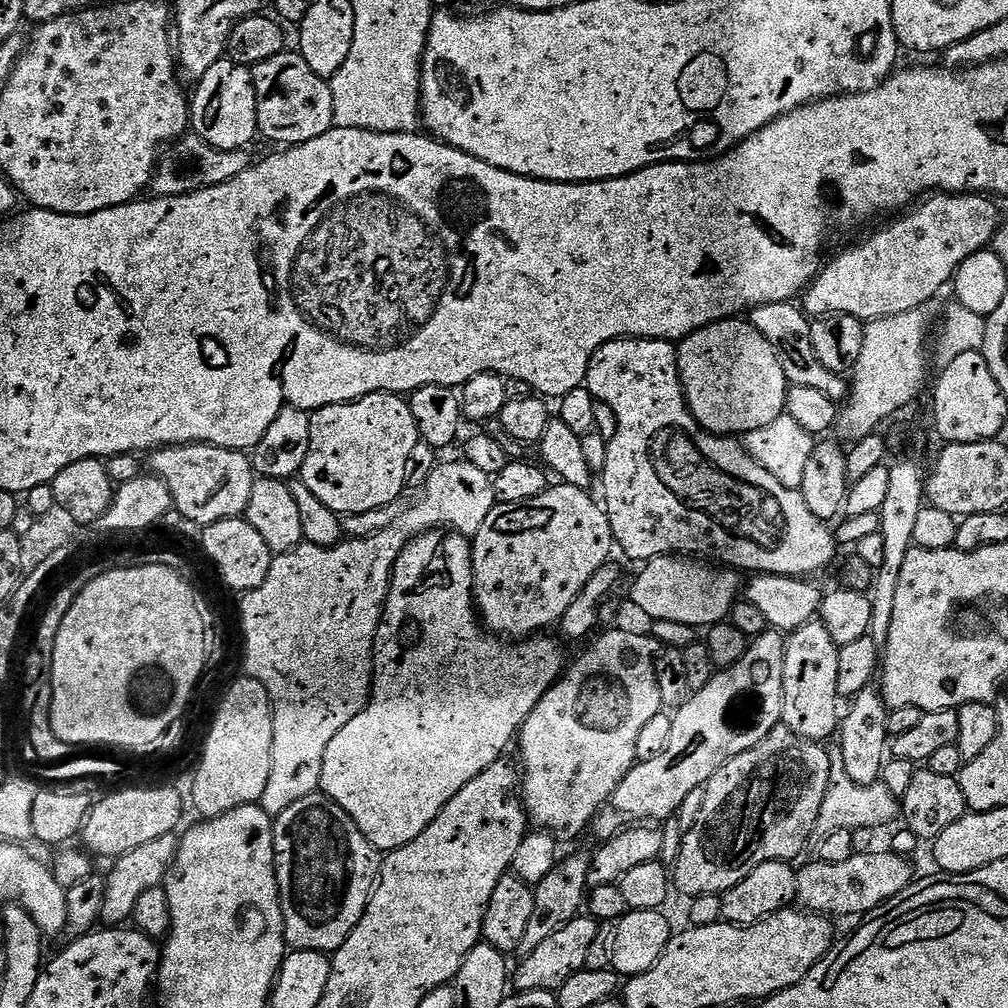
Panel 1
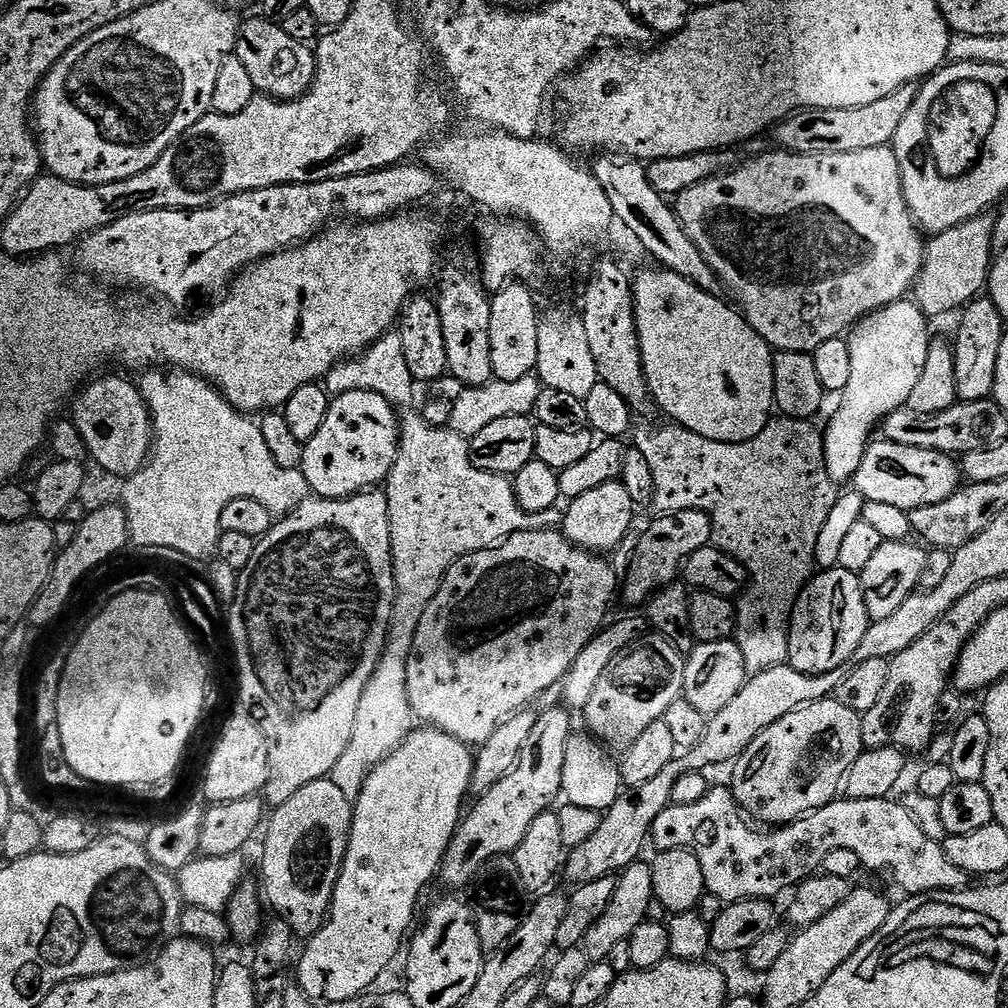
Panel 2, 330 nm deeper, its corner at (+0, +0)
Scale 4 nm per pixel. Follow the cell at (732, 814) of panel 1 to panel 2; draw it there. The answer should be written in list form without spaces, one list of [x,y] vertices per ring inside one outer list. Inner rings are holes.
[[[835,698],[820,700],[817,704],[799,708],[794,714],[786,714],[786,718],[782,718],[765,732],[760,732],[758,738],[754,738],[754,742],[740,755],[739,760],[735,761],[733,768],[736,769],[732,772],[730,791],[741,813],[757,825],[792,824],[796,820],[804,819],[811,812],[826,807],[841,795],[850,766],[854,766],[863,751],[865,746],[861,713],[842,706]]]

